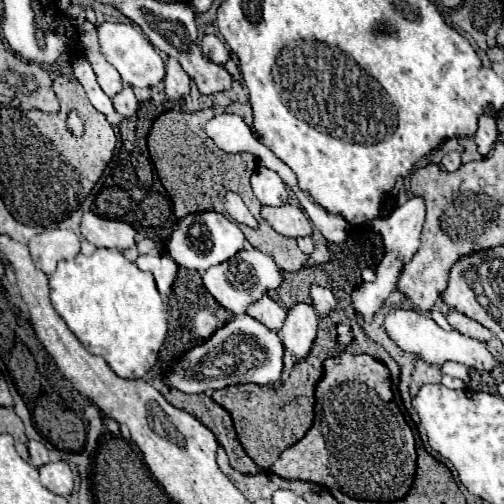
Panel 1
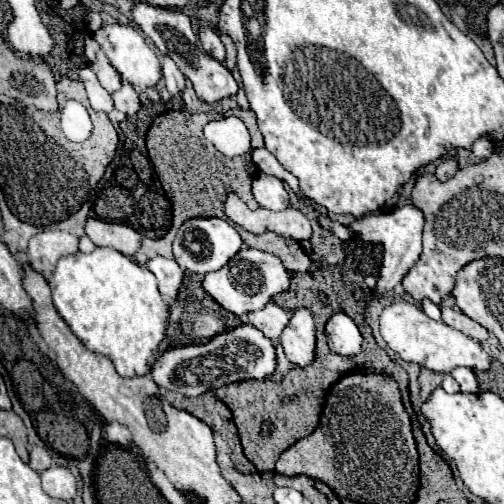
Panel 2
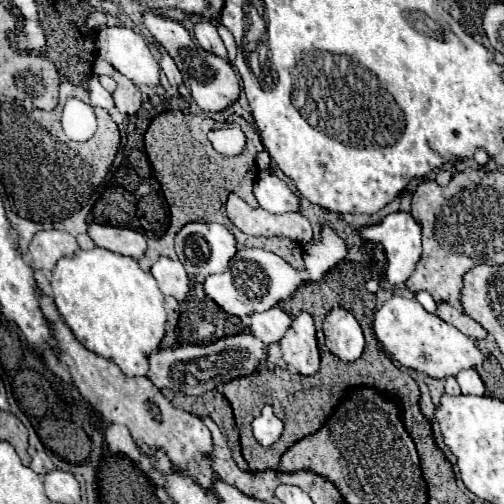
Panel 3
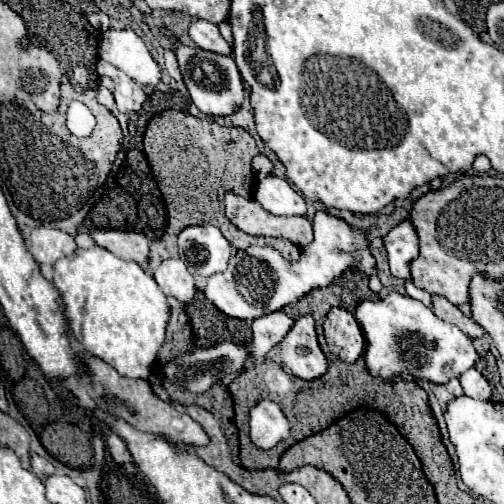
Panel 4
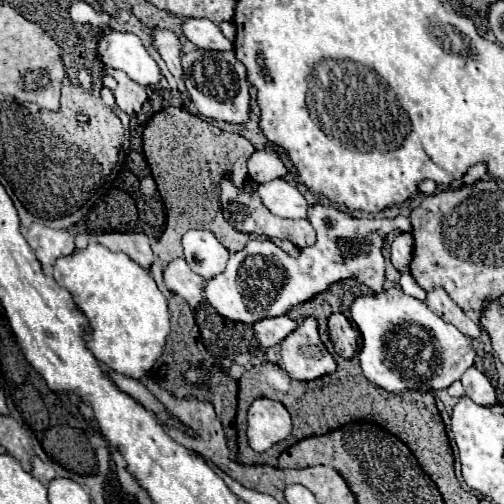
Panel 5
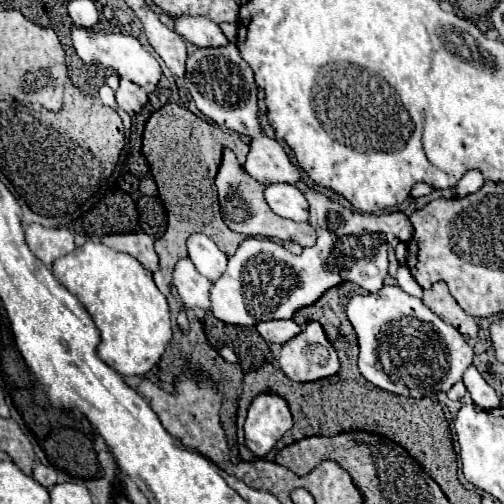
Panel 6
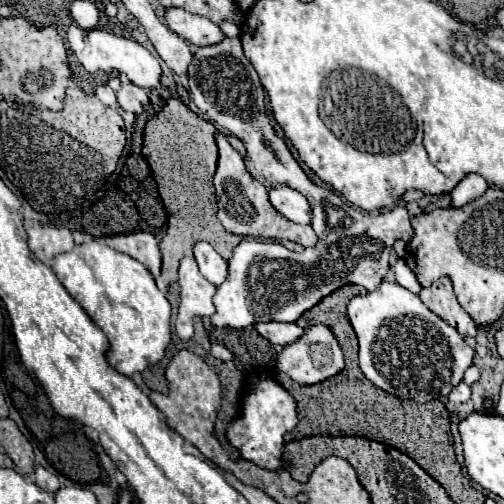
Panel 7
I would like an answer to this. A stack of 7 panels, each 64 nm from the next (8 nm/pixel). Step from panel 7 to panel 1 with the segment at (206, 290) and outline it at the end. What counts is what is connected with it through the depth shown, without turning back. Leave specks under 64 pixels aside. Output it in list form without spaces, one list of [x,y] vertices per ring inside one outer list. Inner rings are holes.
[[[138,256],[136,266],[140,270],[148,270],[154,274],[156,284],[158,284],[158,292],[162,294],[164,300],[168,300],[168,296],[172,294],[174,280],[176,280],[178,264],[168,256]]]

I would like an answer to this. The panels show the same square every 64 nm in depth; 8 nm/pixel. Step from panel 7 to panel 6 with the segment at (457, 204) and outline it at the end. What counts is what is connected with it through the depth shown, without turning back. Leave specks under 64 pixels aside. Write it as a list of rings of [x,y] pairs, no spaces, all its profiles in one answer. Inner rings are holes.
[[[468,170],[456,186],[456,198],[464,198],[472,192],[478,192],[484,186],[484,176],[478,170]]]

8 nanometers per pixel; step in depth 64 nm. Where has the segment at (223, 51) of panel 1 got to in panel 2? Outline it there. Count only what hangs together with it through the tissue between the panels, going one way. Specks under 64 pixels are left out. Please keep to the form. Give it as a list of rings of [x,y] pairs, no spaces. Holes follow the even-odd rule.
[[[202,26],[202,28],[198,30],[198,38],[200,38],[202,48],[204,48],[212,58],[216,58],[218,62],[224,62],[224,60],[226,60],[224,44],[222,44],[222,40],[218,38],[218,34],[216,34],[214,28],[210,28],[210,26]]]

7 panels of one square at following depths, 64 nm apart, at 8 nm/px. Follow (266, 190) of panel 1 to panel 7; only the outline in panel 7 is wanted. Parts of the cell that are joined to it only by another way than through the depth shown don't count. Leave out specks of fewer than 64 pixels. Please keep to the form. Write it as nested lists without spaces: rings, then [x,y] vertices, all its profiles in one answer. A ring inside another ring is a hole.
[[[284,186],[284,188],[274,188],[268,194],[270,194],[272,206],[288,220],[292,220],[296,224],[310,224],[312,222],[310,204],[298,190]]]

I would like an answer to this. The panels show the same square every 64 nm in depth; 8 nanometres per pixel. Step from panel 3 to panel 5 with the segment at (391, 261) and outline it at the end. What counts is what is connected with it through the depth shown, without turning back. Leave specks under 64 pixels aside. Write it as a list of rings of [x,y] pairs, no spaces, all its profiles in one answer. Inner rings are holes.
[[[398,234],[396,240],[392,242],[390,250],[392,250],[394,268],[398,272],[406,272],[410,260],[412,260],[412,252],[414,252],[414,238],[412,238],[412,234]]]

